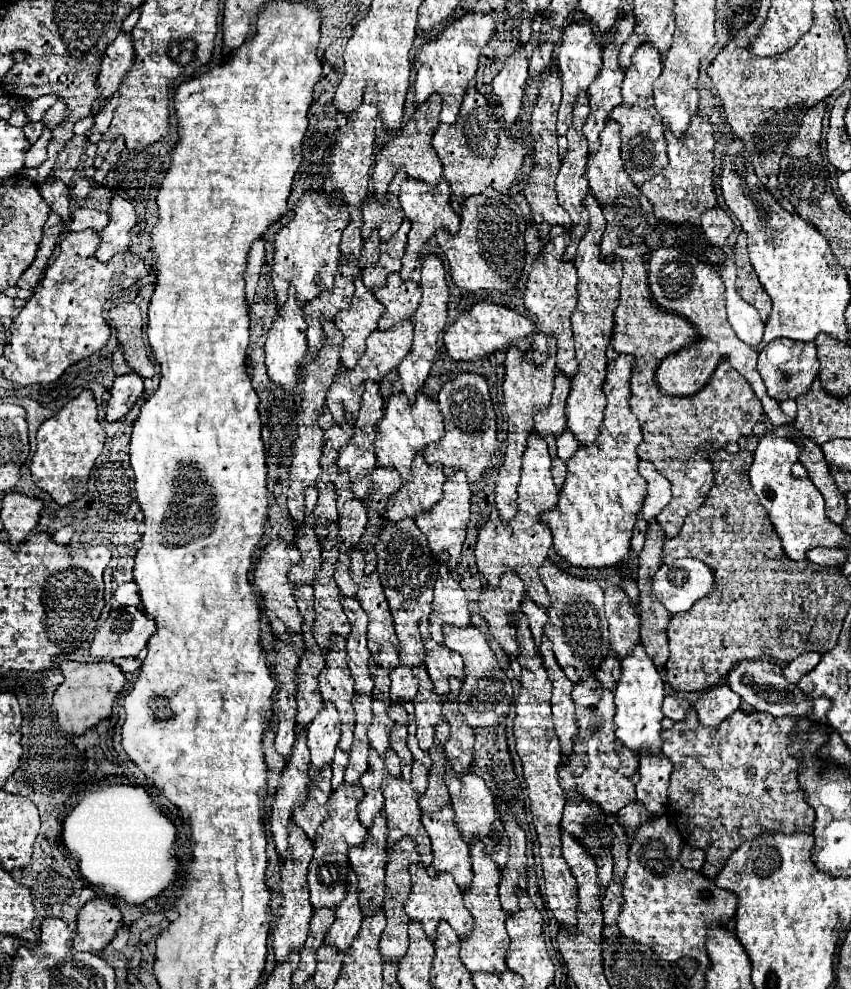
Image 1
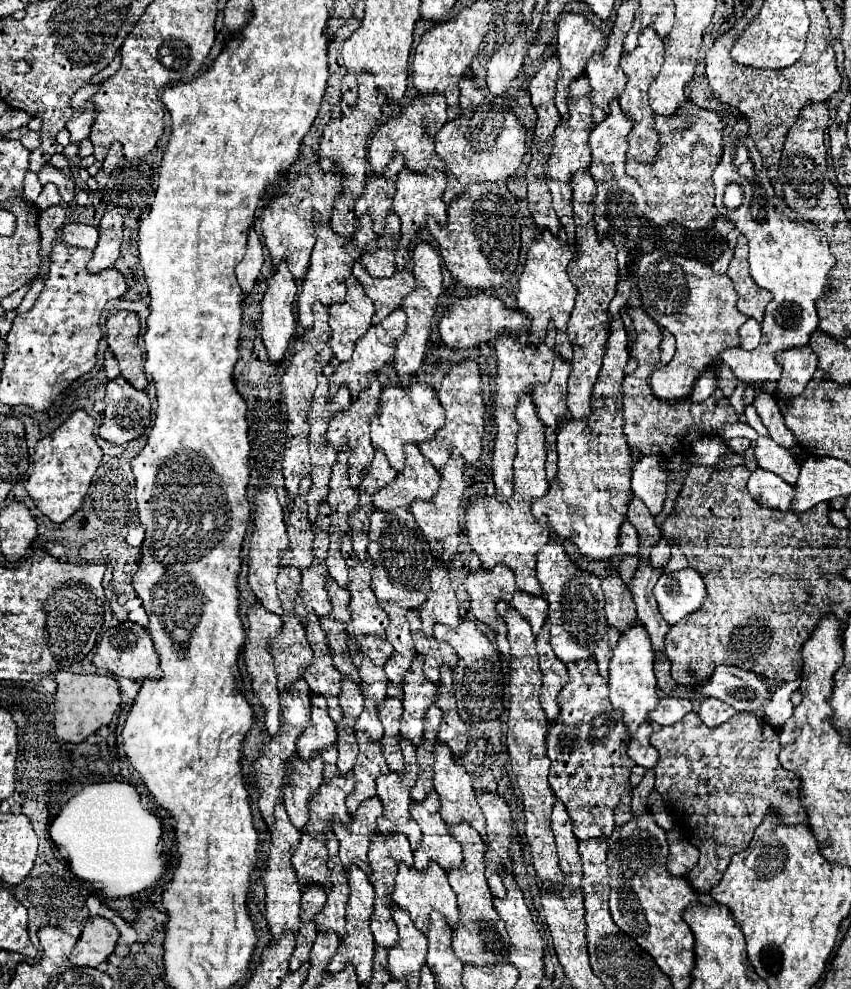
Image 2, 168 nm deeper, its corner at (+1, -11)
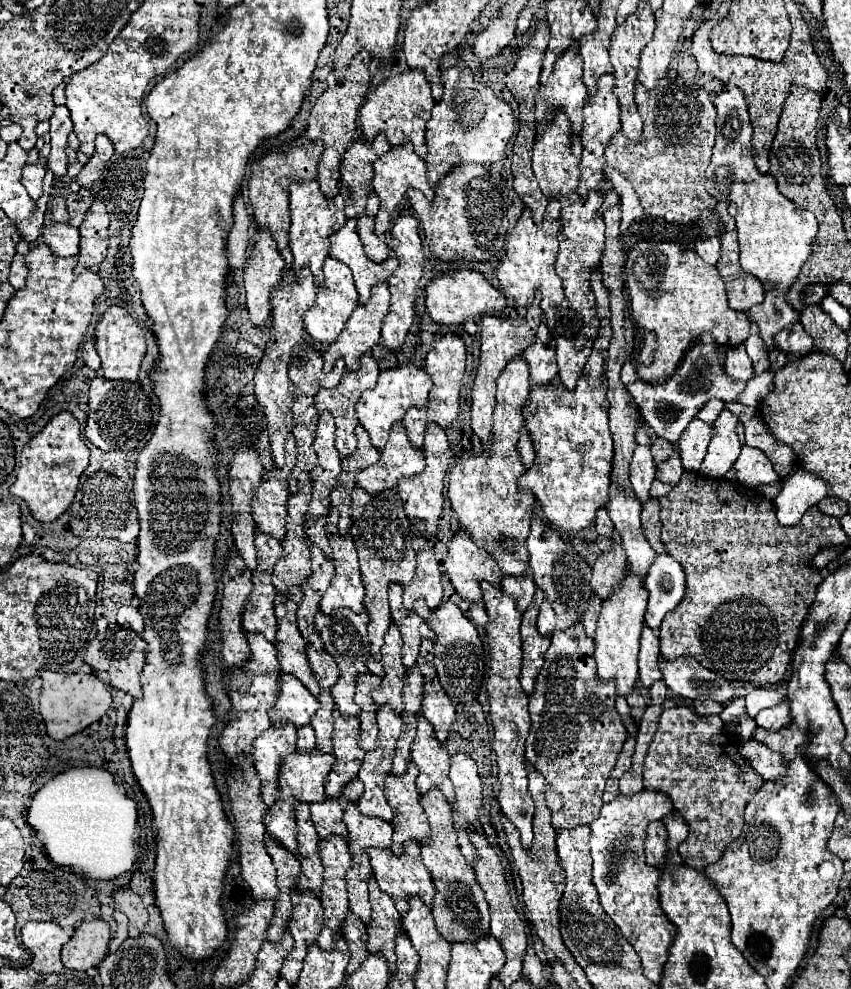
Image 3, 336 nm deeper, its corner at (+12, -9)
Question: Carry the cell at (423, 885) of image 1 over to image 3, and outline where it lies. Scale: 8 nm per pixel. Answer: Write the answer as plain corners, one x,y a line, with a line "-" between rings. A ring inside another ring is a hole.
406,840
406,850
400,856
396,856
390,848
368,848
366,852
370,856
370,866
374,870
374,878
376,878
378,886
380,886
380,890
392,896
392,900
396,902
396,908
398,908
400,914
408,912
408,898
410,896
418,896
426,904
432,902
434,884
430,880
430,872
422,864
420,846
418,846
416,840

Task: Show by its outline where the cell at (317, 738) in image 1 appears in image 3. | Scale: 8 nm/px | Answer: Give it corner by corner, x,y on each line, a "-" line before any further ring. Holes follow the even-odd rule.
280,674
280,696
274,708
268,710
268,716
274,724
278,722
292,722
296,728
310,724
310,716
318,710
318,700
308,692
300,680
294,680
294,676

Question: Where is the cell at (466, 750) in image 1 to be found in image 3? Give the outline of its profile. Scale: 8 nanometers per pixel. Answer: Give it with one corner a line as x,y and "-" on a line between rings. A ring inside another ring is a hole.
422,640
420,644
420,654
418,654
418,666
422,670
424,676
424,692
422,692
422,714
426,716
426,720
430,720
434,724
434,732
436,738
440,742
446,742
446,738
450,736
450,728
456,720
456,708
450,700
450,696
446,694
446,690
442,688
438,676
436,676
436,668
434,668
434,650
432,650
434,642
432,640

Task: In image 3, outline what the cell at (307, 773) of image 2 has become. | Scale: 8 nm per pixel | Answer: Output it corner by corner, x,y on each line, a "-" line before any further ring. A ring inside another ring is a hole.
272,724
252,742
252,760
260,778
260,796
270,806
276,800
278,768
282,754
296,750
296,726
294,724

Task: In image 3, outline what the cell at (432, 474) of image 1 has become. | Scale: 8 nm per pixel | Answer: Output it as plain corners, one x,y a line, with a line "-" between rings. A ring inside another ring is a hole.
402,422
390,428
388,444
380,452
380,460
362,472
358,472
356,482
370,494
394,488
404,476
414,476
424,470
422,450
412,446

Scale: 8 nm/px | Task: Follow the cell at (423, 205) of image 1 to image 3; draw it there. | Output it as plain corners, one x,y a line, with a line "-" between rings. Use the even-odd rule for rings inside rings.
404,142
400,146
392,146
384,156
380,156
374,164
374,178
372,178
372,188
376,192
376,196
380,198
380,210
374,218
374,228
378,232
378,236
382,236
386,230
392,228
392,222
394,218
398,216
400,208
402,208
402,200
406,198
406,192
408,188
418,188
420,192
426,194
426,198
434,198
434,190
430,188
428,180
426,180
426,164
420,156
414,154
412,150
412,144
410,142

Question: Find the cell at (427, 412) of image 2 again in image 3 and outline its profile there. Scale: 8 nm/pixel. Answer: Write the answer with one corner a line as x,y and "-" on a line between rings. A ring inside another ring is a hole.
410,362
408,364
398,364
398,366
390,368
390,370
380,372
380,378
378,378
376,388
362,392
362,396
356,402
358,418
360,418
362,426
366,428
366,432
370,434
372,444
382,450
386,446
388,432
390,432
392,424
398,422
398,420
402,420
408,408
412,408
412,406
424,408
426,402
428,402
430,388
432,388
430,374
422,366
410,364

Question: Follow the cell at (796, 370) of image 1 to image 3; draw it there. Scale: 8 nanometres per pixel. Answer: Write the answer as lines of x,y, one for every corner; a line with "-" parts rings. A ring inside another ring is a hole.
800,322
790,326
790,328
780,330
774,336
774,340
778,342
780,350
790,354
790,360
796,360
806,352
812,352
812,336
804,330
804,326

